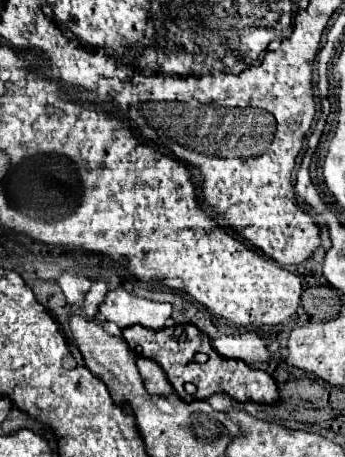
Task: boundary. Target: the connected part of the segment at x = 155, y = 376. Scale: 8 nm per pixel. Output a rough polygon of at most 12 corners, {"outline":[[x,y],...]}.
{"outline":[[137,358],[149,394],[167,396],[173,386],[155,360]]}

